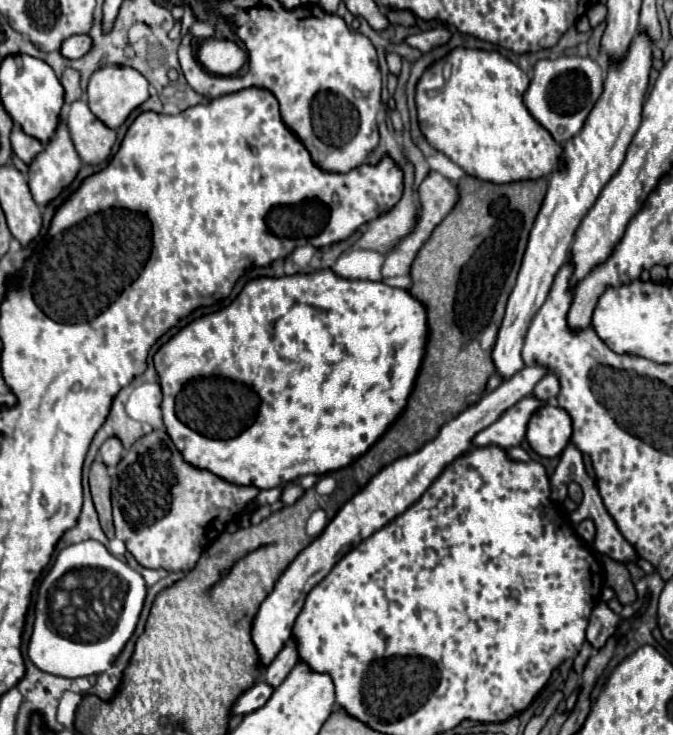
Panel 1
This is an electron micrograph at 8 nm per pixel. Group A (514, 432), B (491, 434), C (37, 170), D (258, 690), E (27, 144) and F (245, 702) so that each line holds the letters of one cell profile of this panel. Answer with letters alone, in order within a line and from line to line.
A B
C
D F
E

